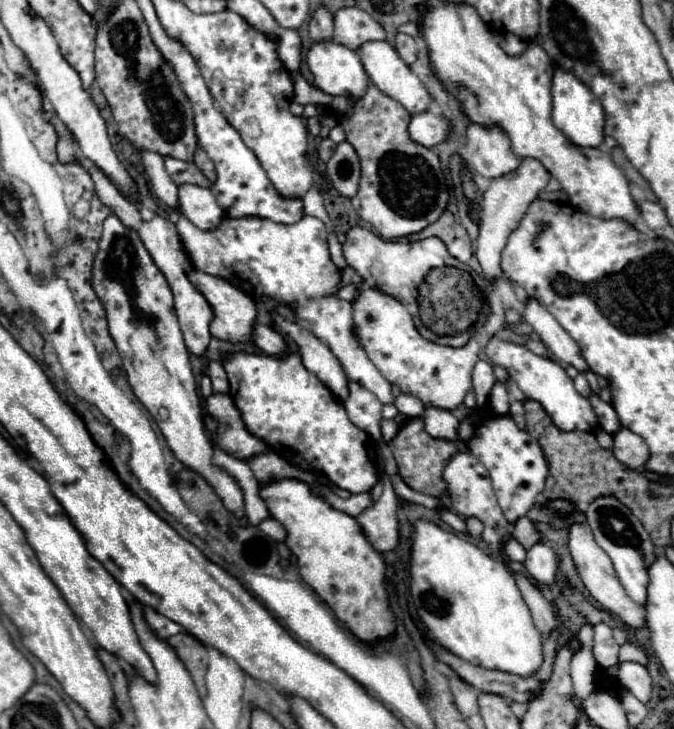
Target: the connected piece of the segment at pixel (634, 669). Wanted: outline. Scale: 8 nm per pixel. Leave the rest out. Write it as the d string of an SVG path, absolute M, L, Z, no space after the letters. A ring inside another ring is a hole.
M624 662L620 676L622 676L620 682L628 692L632 692L640 702L648 702L652 692L652 680L644 664Z

